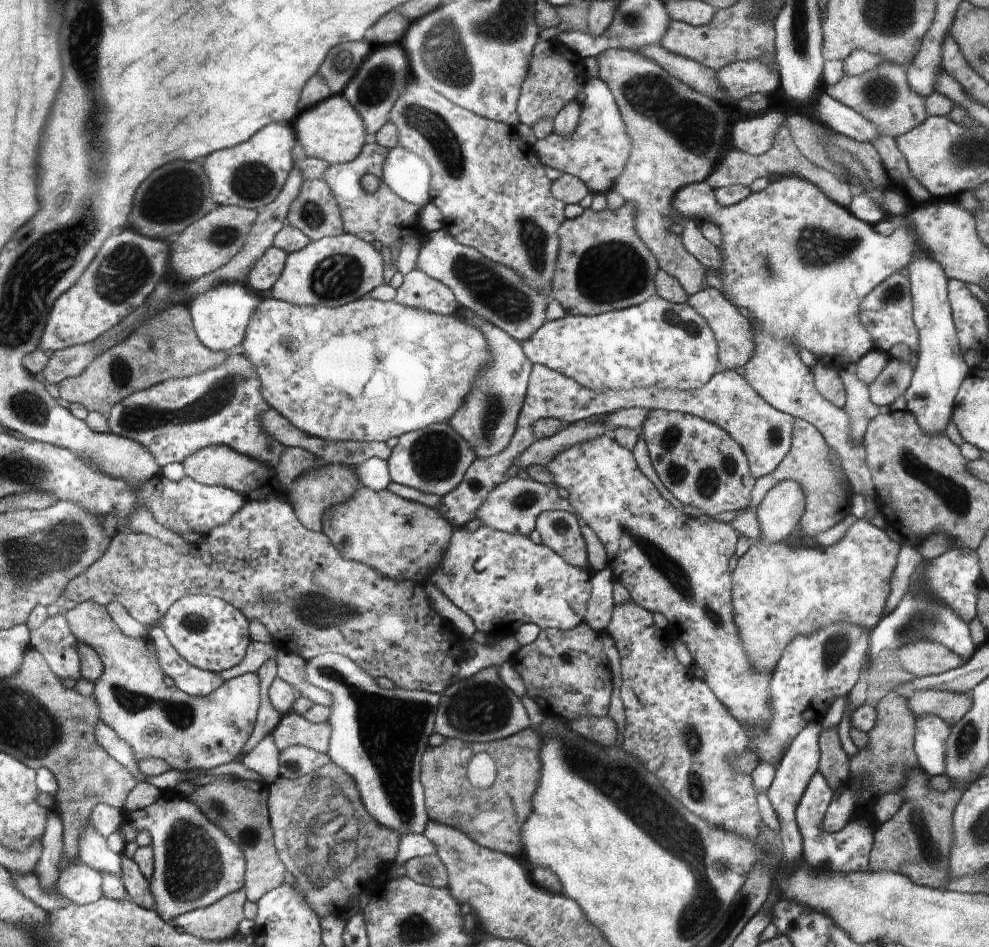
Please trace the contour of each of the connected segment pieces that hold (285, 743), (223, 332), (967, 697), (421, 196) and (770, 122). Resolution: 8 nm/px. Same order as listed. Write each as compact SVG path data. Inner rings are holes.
M289 713L282 717L276 729L271 733L279 752L290 746L306 746L311 750L327 754L329 750L329 724L313 724L304 716Z
M224 284L212 292L192 298L187 306L191 308L195 328L204 345L216 352L233 354L246 337L247 326L250 324L257 302L245 284Z
M920 690L907 699L907 704L916 719L920 716L938 716L952 727L972 708L971 695L971 692L962 694L962 692Z
M395 147L390 150L390 156L387 158L386 165L383 169L383 178L381 179L388 187L390 187L400 198L420 206L421 209L426 207L431 201L430 194L430 166L414 152L408 152L406 148Z
M767 110L754 118L748 115L748 120L734 123L732 128L732 142L735 149L750 155L767 153L774 145L780 126L787 121L784 112Z

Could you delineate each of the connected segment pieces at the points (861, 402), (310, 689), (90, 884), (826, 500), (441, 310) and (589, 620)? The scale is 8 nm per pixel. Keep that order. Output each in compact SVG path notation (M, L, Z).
M848 364L846 368L839 370L839 376L847 392L847 403L843 408L851 418L852 444L858 446L863 444L868 424L882 411L872 403L867 385L858 380L854 368L854 364Z
M278 651L275 662L277 677L290 684L301 697L307 697L316 705L330 707L332 696L328 692L306 682L306 672L304 672L306 662L304 659L296 656L296 654Z
M85 863L68 864L57 888L67 903L90 905L105 896L103 874Z
M800 419L796 422L796 446L791 446L792 454L779 463L775 473L756 480L755 491L752 494L751 507L756 509L766 497L767 491L780 484L784 478L794 480L800 484L805 498L805 514L799 521L802 524L804 534L804 545L812 546L816 534L824 532L839 524L850 514L850 502L854 492L846 490L838 482L836 468L830 462L830 447L824 436L812 424Z
M416 269L404 275L404 282L393 301L402 306L444 316L456 315L459 309L457 299L448 286Z
M607 565L603 570L594 571L591 578L592 593L587 603L585 623L596 633L604 634L610 624L615 606L613 574Z

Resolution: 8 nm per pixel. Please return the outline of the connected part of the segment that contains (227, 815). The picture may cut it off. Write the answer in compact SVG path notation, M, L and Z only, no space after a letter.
M234 778L228 780L218 779L209 786L198 786L198 790L194 794L186 797L190 802L200 804L204 814L208 816L215 824L223 828L230 834L230 838L242 848L247 860L246 869L246 885L243 887L247 900L258 903L264 894L271 893L272 890L284 884L284 874L287 867L283 864L283 860L279 858L278 848L275 847L274 831L272 830L270 820L270 808L267 802L270 800L270 785L265 781L242 780L242 778Z

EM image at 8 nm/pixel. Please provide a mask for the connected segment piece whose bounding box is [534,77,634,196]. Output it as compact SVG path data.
M592 77L590 83L584 86L582 93L581 112L574 134L570 138L562 138L552 133L544 140L537 140L534 148L545 167L582 179L587 184L588 191L595 196L610 191L614 180L623 174L630 161L634 144L630 132L627 131L622 112L606 82L599 77Z

